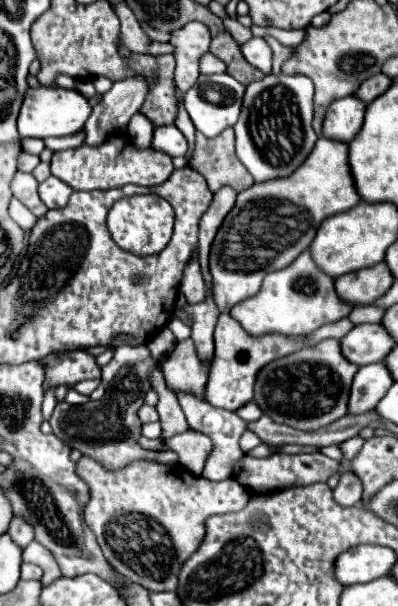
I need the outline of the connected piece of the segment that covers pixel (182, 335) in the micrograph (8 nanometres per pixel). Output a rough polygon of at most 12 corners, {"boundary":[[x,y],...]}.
{"boundary":[[178,317],[170,319],[168,327],[178,341],[190,337],[190,327]]}

